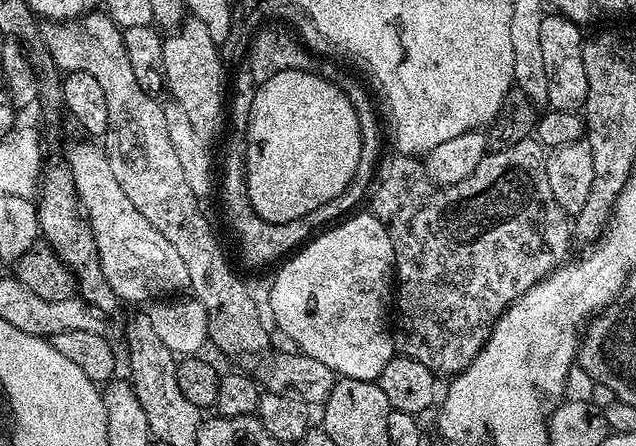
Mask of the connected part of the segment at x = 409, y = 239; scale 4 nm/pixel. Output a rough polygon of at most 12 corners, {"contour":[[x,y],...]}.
{"contour":[[530,136],[459,184],[382,165],[400,357],[466,370],[570,257]]}

